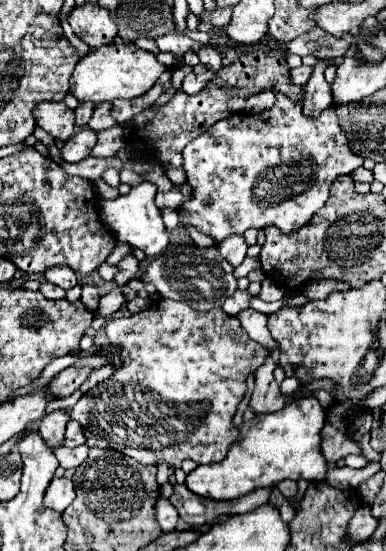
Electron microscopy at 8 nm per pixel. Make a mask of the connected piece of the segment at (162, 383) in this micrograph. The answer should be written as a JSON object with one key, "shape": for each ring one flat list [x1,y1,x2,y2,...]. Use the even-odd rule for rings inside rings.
{"shape":[[159,299,155,303,151,303,145,311,129,315,129,317,115,317,111,319,111,323,107,323,105,327,109,343,119,347,119,357,121,357,121,367,109,377,105,379,101,385,95,385,93,389,89,389,89,393,85,393,75,407,71,409,71,419,77,421,83,429,85,429,85,445,87,447,101,447,101,449,113,449,119,453,125,453,129,457,133,457,135,461,143,463,143,465,161,465,161,463,169,463,173,467,181,467,181,461,185,459,193,459,195,463,219,463,225,459,229,445,237,439,237,429,233,427,233,417,237,413,239,403,243,401,245,393,247,393,247,385,245,379,249,373,253,373,265,359,267,359,267,349,259,343,255,343,253,339,247,337,247,333,243,331,243,327,239,325,237,317,229,317,227,313,223,313,223,309,211,309,211,311,195,311,185,303,173,301,173,299]]}

